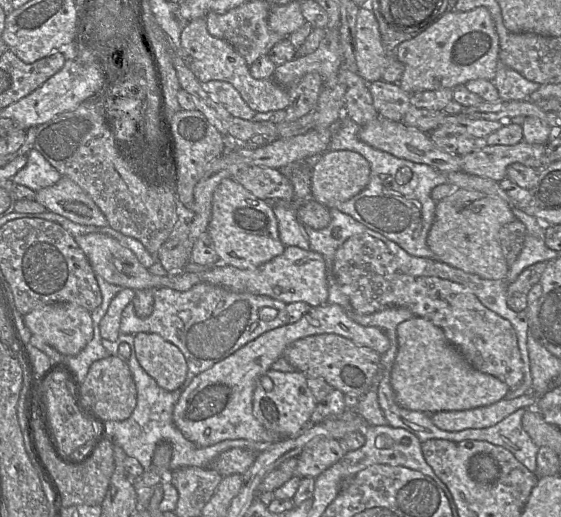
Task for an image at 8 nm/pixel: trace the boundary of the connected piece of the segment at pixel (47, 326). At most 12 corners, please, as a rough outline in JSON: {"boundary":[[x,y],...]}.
{"boundary":[[56,302],[23,316],[33,335],[75,356],[93,338],[91,312]]}

